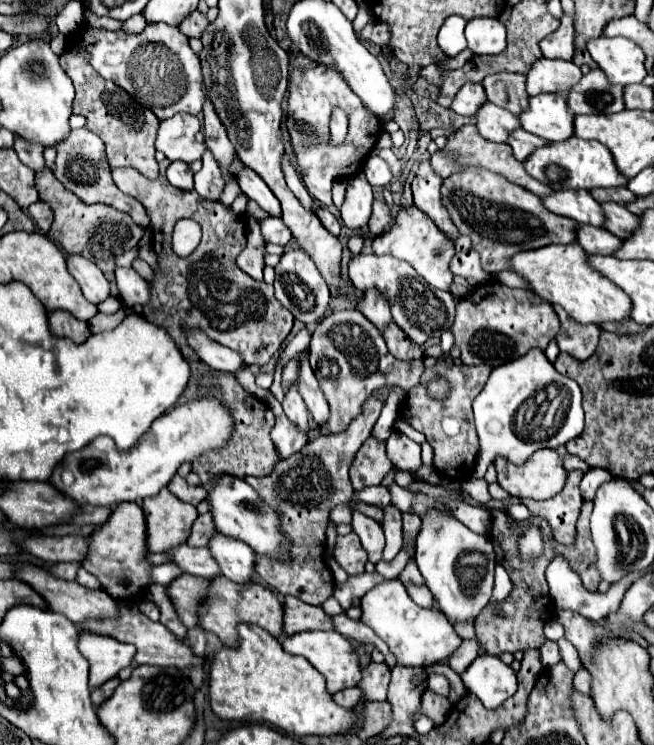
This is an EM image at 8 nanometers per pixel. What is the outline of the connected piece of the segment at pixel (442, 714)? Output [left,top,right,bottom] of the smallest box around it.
[411,691,451,725]

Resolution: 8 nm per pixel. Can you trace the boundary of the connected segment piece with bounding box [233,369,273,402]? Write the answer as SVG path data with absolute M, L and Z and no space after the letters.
M239 369L239 371L235 371L233 373L235 375L235 379L251 393L251 395L255 395L255 397L259 397L259 399L263 401L267 401L269 397L273 395L269 395L267 391L263 391L263 389L259 389L257 385L255 385L255 377L253 377L253 373L251 373L251 369Z

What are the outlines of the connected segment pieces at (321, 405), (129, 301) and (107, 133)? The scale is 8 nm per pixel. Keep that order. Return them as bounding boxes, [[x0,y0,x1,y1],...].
[[297,351,329,425],[115,267,151,307],[61,49,159,179]]

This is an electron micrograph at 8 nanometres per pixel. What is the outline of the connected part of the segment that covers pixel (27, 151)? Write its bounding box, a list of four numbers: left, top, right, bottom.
[13,139,45,171]

